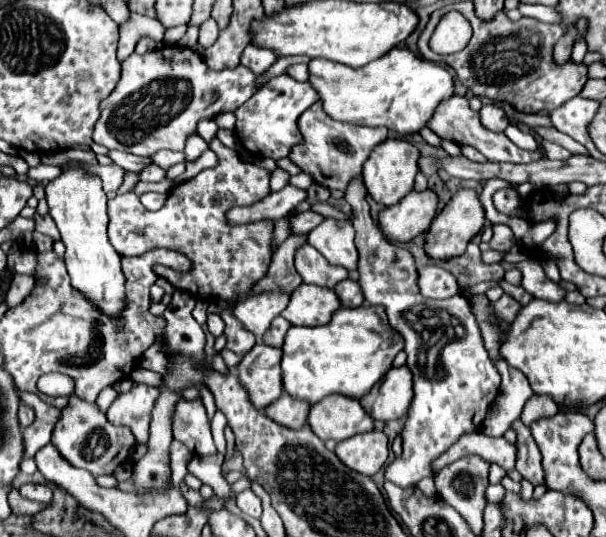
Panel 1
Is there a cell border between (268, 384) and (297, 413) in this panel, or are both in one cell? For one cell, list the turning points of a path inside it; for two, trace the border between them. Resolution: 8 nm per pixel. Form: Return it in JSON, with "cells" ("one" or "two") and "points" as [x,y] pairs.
{"cells":"two","points":[[262,410],[269,406],[269,404],[275,402],[275,400],[278,400],[279,396],[284,391]]}

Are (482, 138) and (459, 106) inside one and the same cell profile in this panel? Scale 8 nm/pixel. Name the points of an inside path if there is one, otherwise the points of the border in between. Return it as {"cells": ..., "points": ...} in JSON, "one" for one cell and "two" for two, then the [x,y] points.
{"cells":"one","points":[[469,122]]}

